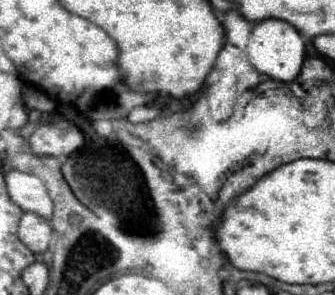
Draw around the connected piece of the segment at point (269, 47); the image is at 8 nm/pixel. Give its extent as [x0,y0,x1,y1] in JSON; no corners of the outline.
[244,19,304,83]

